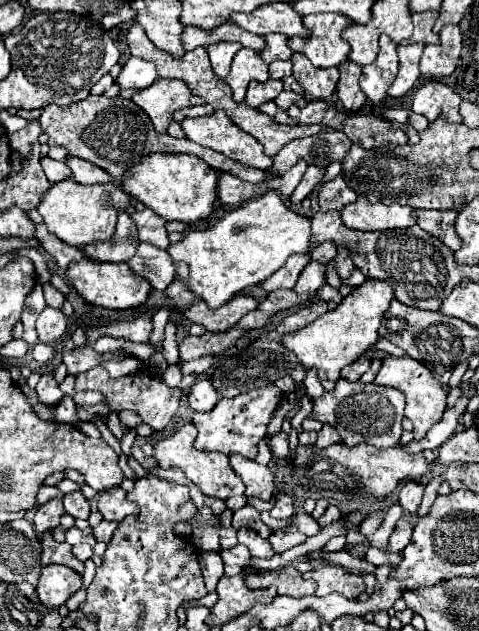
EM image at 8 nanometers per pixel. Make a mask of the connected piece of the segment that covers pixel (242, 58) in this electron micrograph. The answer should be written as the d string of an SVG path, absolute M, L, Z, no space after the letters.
M241 49L231 63L231 71L225 77L225 83L231 87L233 91L233 99L235 101L243 101L245 99L245 91L249 81L267 81L269 79L269 71L267 71L267 63L263 59L257 59L255 51L249 49Z

